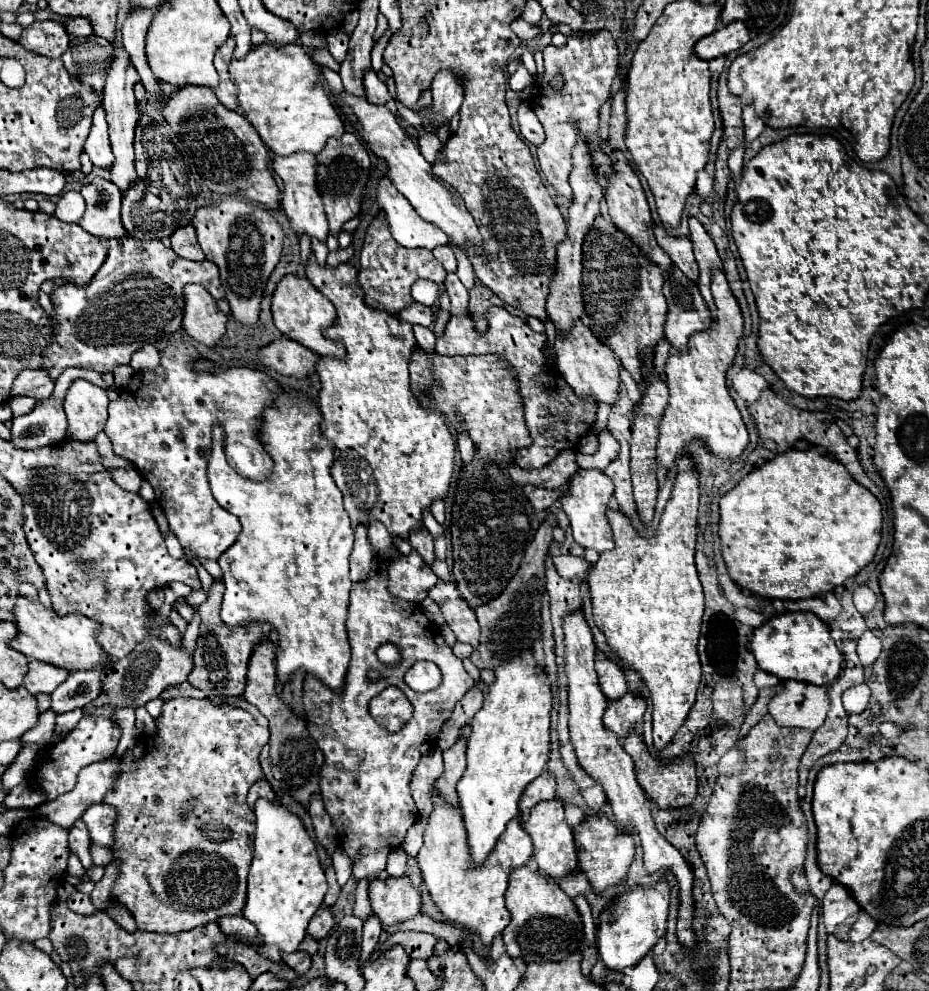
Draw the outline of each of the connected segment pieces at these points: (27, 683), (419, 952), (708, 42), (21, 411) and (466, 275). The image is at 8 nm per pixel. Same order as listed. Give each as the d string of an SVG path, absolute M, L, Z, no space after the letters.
M30 659L28 661L28 673L24 675L24 687L32 693L46 693L52 695L54 689L66 681L68 671L64 671L62 667L52 667L50 663L38 661L38 659Z
M414 931L394 933L394 935L382 945L382 949L388 949L390 945L396 943L396 945L402 945L412 959L428 959L428 957L432 955L432 949L434 949L434 943L436 943L436 941L438 941L438 937L428 935L428 933L414 933Z
M730 23L726 27L720 27L716 29L714 33L702 37L694 51L700 59L716 59L720 55L728 55L730 51L736 51L740 49L744 43L750 41L750 31L744 23Z
M15 397L10 400L9 405L13 412L13 417L18 417L30 413L36 406L36 401L31 397Z
M452 245L452 249L454 249L456 259L458 259L458 269L456 269L456 275L458 275L458 279L462 281L462 285L464 285L466 289L472 289L476 275L474 275L474 269L472 269L470 257L468 257L466 249L460 249L460 247L456 247L456 245Z

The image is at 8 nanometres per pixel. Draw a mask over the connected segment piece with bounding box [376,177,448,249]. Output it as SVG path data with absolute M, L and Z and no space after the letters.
M382 177L378 183L378 205L386 215L388 229L392 237L402 247L424 247L434 249L448 245L448 237L430 221L422 219L410 201L390 183L388 177Z

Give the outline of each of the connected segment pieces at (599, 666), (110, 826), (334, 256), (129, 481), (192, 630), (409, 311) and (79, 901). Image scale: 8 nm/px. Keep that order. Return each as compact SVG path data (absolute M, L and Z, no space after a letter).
M602 651L596 653L596 673L600 677L602 691L610 701L620 699L628 691L622 665L616 663L614 659L610 659L608 655L604 655Z
M96 803L92 807L88 807L88 811L82 815L82 819L88 825L90 837L94 843L102 845L102 847L110 847L114 841L114 819L116 819L116 811L114 807L106 807L104 803Z
M348 247L348 249L336 249L336 251L330 251L326 263L328 263L328 265L340 265L340 263L348 261L352 255L354 255L354 247Z
M132 465L122 467L122 469L112 469L112 477L126 491L138 491L140 489L140 483L142 483L140 473Z
M194 613L192 621L188 623L188 629L186 629L186 635L184 635L184 647L188 653L194 651L196 647L196 639L198 639L198 627L200 627L200 615Z
M410 303L408 307L404 307L398 317L402 321L408 321L412 325L424 325L424 327L430 327L434 323L434 313L430 307L426 305L420 305L420 303Z
M74 893L74 895L68 899L68 907L70 907L74 913L82 913L82 915L98 913L98 909L92 905L90 895L84 895L84 893Z

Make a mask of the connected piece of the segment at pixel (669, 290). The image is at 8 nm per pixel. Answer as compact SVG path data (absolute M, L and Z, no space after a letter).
M678 267L664 273L664 295L668 299L664 335L674 351L684 351L690 335L710 327L710 309L698 291L698 283L690 281Z

